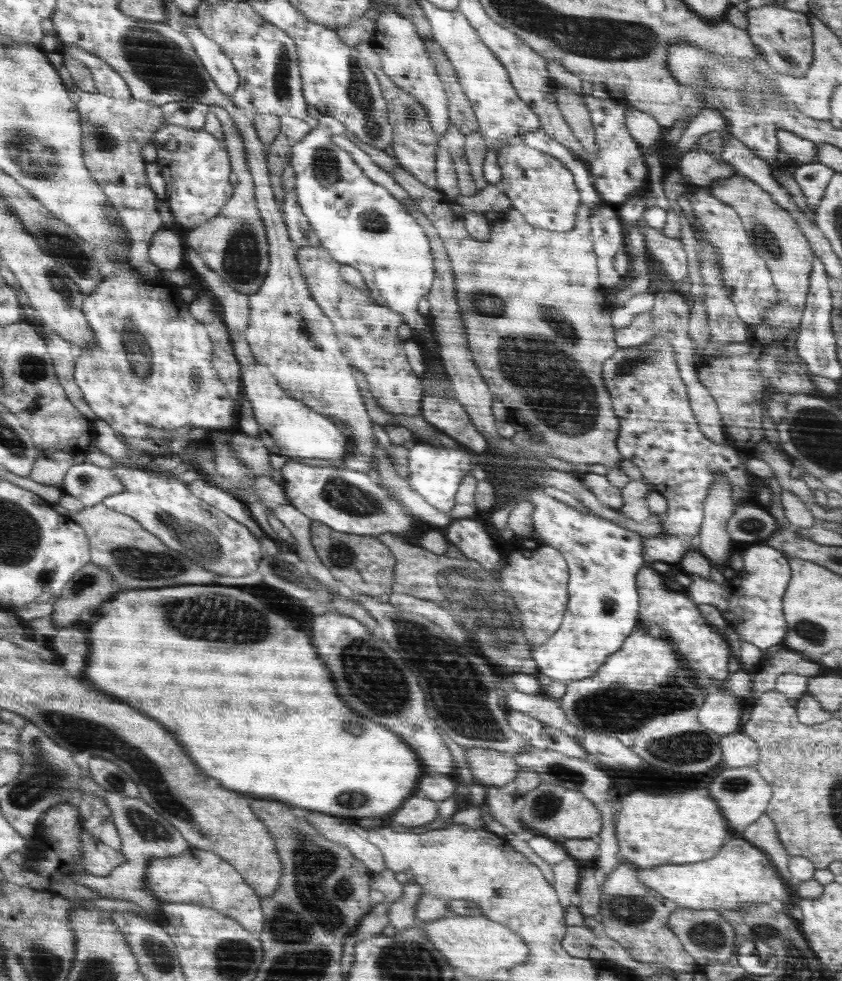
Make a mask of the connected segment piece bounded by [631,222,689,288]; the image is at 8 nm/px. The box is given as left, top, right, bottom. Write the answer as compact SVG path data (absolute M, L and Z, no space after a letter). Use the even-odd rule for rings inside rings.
M633 224L632 229L640 229L644 233L645 246L663 266L665 274L679 288L688 277L688 256L678 239L669 238L663 231L656 230L645 224Z

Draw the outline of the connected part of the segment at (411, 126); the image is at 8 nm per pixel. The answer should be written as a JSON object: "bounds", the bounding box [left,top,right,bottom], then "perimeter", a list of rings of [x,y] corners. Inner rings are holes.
{"bounds":[356,42,443,189],"perimeter":[[[360,42],[356,46],[360,56],[367,62],[367,67],[376,74],[376,78],[383,87],[384,98],[387,99],[388,110],[390,111],[390,123],[395,132],[391,153],[399,161],[399,165],[404,169],[411,171],[420,183],[426,185],[428,189],[437,189],[435,174],[435,158],[438,156],[438,150],[443,145],[440,136],[432,130],[431,122],[427,117],[427,110],[412,98],[402,87],[398,87],[388,78],[388,75],[382,70],[381,60],[371,43]]]}

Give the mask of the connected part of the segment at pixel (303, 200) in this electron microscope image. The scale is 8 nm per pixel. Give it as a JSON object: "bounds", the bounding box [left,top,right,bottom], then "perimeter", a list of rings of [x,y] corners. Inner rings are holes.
{"bounds":[289,115,434,337],"perimeter":[[[322,115],[322,118],[317,121],[317,125],[302,139],[295,141],[291,146],[289,154],[289,165],[294,169],[295,172],[295,191],[296,194],[300,194],[300,206],[304,206],[304,214],[308,214],[308,222],[311,226],[316,226],[316,230],[320,230],[320,246],[323,246],[335,259],[336,262],[342,264],[348,264],[360,271],[362,278],[367,286],[367,294],[370,299],[375,303],[379,303],[380,306],[386,306],[390,310],[401,314],[407,321],[408,326],[416,333],[416,337],[419,337],[420,332],[426,326],[428,319],[426,315],[418,313],[417,304],[428,294],[430,286],[432,286],[432,280],[434,280],[434,262],[432,262],[432,254],[430,254],[430,248],[428,248],[428,238],[426,238],[426,231],[423,226],[420,226],[416,219],[405,210],[404,204],[399,199],[392,195],[390,191],[380,186],[374,180],[368,178],[367,174],[364,174],[364,170],[358,165],[347,150],[336,146],[332,142],[331,136],[344,133],[347,130],[344,123],[340,122],[337,118],[328,115]]]}

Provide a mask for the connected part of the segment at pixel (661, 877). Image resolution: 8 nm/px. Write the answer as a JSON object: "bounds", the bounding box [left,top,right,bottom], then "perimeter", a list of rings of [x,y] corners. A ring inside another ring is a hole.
{"bounds":[630,836,790,910],"perimeter":[[[742,836],[728,839],[708,861],[698,863],[652,866],[640,868],[630,865],[636,870],[638,881],[652,888],[662,897],[674,901],[679,907],[694,910],[704,909],[739,909],[756,903],[769,903],[772,900],[788,900],[790,892],[784,888],[784,882],[776,874],[776,866],[771,856],[754,846]]]}

